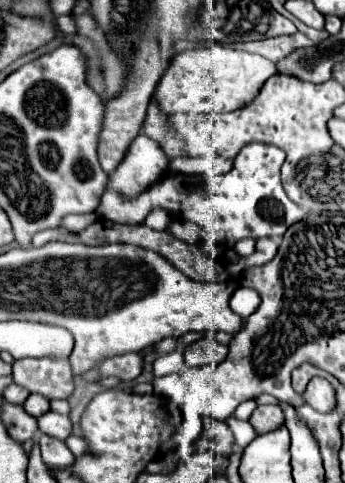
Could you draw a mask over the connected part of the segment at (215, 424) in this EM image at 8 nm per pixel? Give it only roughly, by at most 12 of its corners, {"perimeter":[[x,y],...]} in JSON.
{"perimeter":[[218,420],[210,422],[206,436],[214,450],[228,456],[232,434]]}

